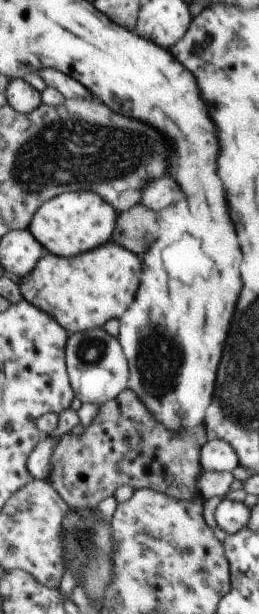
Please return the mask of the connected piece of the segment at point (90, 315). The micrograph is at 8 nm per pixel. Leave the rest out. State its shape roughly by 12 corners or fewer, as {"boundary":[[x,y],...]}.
{"boundary":[[110,240],[44,254],[24,299],[71,334],[134,302],[142,260]]}

